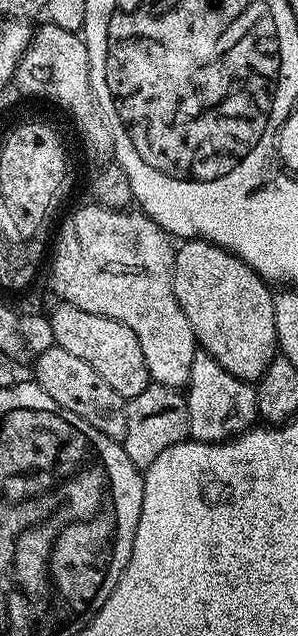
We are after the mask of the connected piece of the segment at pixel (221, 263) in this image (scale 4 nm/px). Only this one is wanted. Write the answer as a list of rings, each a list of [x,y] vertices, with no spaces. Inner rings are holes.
[[[195,237],[182,241],[176,247],[173,255],[173,287],[175,300],[179,300],[179,308],[183,308],[191,324],[198,347],[219,364],[223,364],[223,368],[227,368],[231,376],[244,382],[256,383],[263,376],[263,372],[267,372],[271,360],[279,354],[273,303],[275,294],[274,291],[269,291],[272,290],[270,283],[256,274],[246,262],[236,258],[230,250]]]

